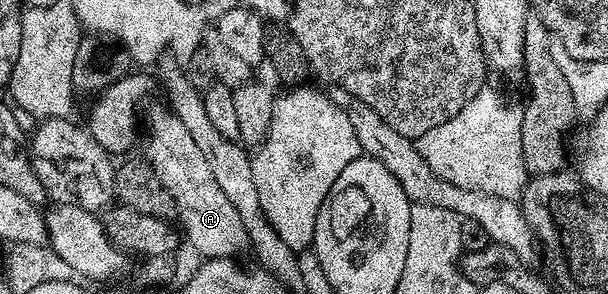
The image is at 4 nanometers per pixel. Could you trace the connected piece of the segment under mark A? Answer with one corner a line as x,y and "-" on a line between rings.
168,107
150,110
149,141
145,144
143,156
155,170
159,182
167,186
171,198
175,198
184,239
185,236
189,239
198,257
210,260
237,258
241,251
249,248
249,235
243,226
243,218
239,218
239,210
231,206
227,194
223,194
223,186
215,182
211,166
199,151
199,145
192,140
187,126
183,126
183,122
179,122
179,118

